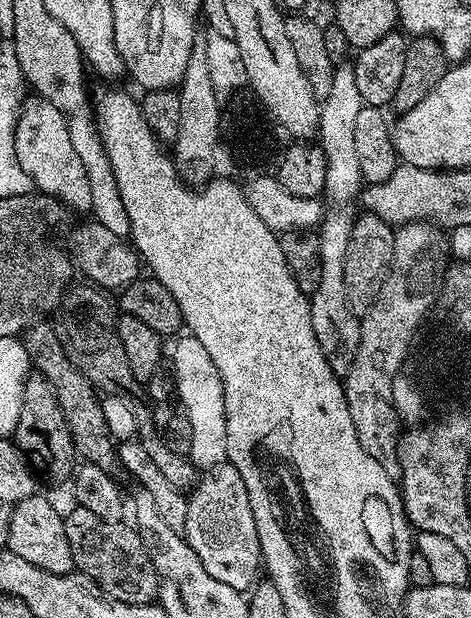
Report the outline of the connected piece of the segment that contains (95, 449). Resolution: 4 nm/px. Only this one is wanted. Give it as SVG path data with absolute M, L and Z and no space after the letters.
M38 322L25 331L22 343L35 371L40 372L54 386L55 393L58 394L59 406L66 415L66 422L70 426L77 453L87 463L115 473L118 468L118 448L108 433L102 414L101 399L89 380L74 367L68 355L62 350L55 327Z

